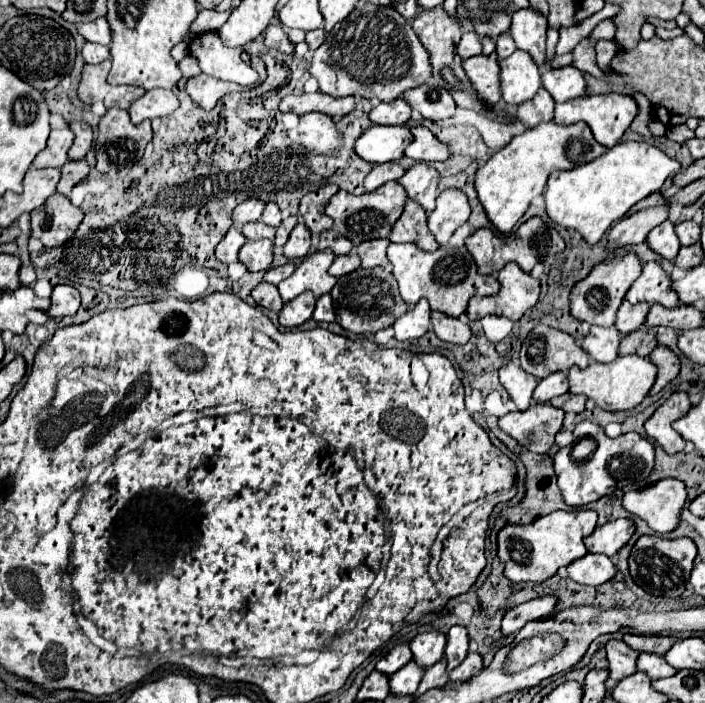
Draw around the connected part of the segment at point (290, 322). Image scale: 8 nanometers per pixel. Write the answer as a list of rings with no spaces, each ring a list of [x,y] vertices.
[[[304,292],[304,294],[300,294],[298,298],[286,302],[286,304],[282,306],[282,312],[278,314],[278,316],[280,316],[280,326],[284,326],[284,328],[294,328],[294,326],[304,324],[306,320],[312,318],[314,304],[316,304],[316,298],[314,298],[312,292]]]

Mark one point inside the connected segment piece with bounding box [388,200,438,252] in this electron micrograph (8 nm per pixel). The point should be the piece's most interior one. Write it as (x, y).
(411, 227)

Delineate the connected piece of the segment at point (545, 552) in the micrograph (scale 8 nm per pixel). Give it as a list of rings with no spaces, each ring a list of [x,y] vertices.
[[[556,510],[540,520],[534,520],[526,526],[508,524],[498,532],[498,556],[504,562],[504,576],[512,582],[544,582],[552,578],[558,568],[568,566],[570,562],[586,554],[584,538],[590,536],[596,528],[594,510],[574,510],[564,512]]]

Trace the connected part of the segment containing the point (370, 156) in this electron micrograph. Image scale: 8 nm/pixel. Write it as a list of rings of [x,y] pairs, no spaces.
[[[370,126],[356,140],[354,152],[370,164],[384,164],[402,158],[410,142],[412,134],[408,126]]]

